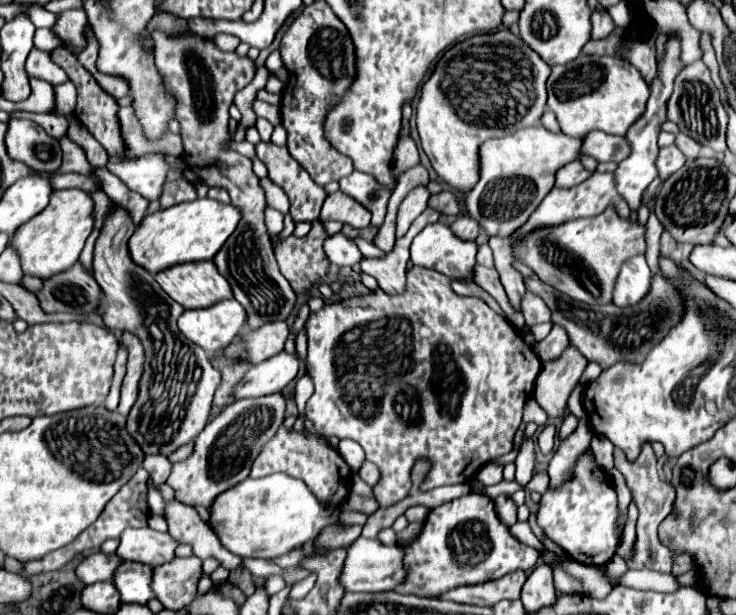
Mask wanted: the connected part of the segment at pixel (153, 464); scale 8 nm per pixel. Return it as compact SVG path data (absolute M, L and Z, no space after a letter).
M146 455L144 469L150 473L150 479L154 481L154 485L162 485L172 471L172 463L168 463L164 455Z

